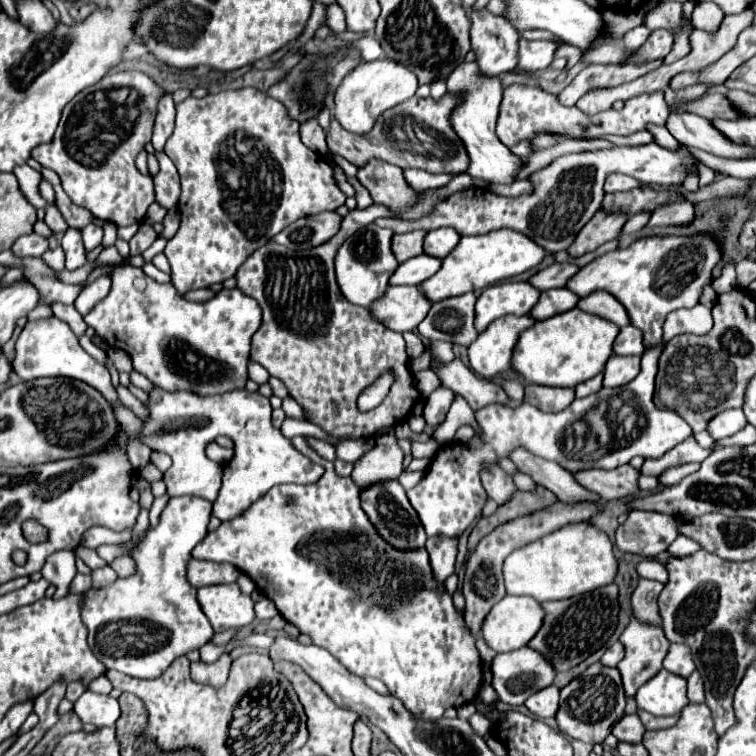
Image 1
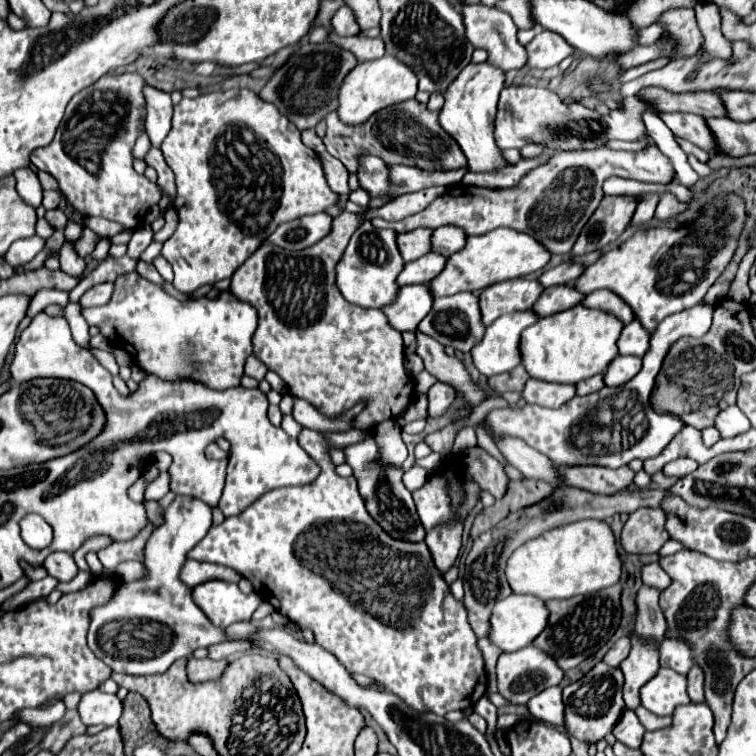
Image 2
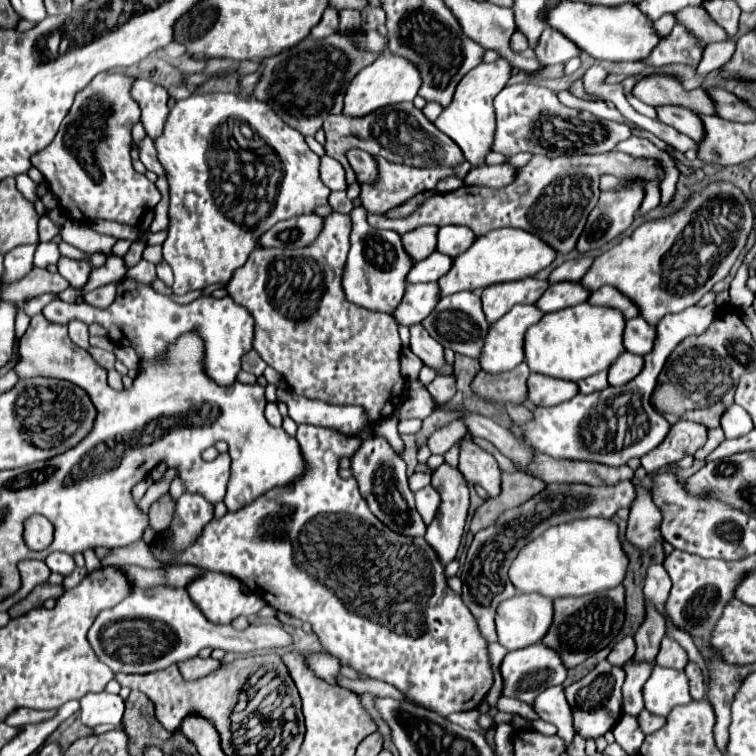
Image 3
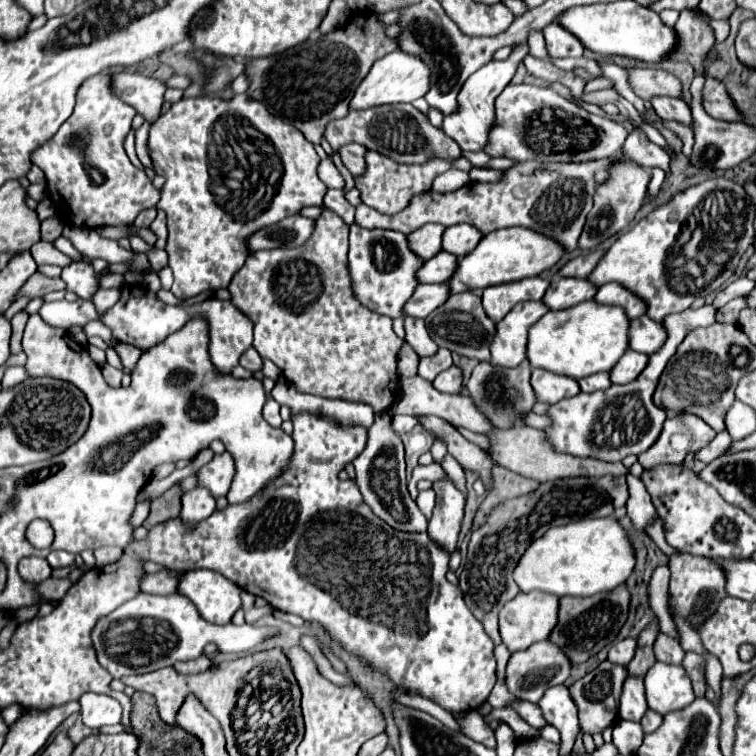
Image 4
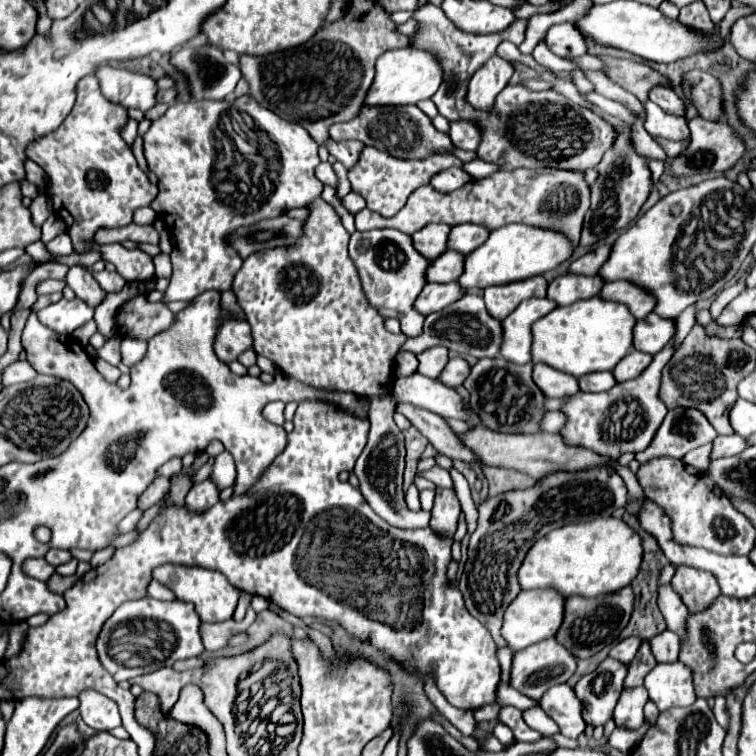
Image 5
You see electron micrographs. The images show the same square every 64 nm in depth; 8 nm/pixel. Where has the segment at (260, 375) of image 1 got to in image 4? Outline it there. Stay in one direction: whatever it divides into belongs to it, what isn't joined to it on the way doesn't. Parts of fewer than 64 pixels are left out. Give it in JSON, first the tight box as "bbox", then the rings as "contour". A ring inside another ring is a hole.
{"bbox":[240,348,262,372],"contour":[[[248,348],[240,358],[240,366],[250,372],[258,372],[258,370],[262,370],[262,358],[254,348]]]}

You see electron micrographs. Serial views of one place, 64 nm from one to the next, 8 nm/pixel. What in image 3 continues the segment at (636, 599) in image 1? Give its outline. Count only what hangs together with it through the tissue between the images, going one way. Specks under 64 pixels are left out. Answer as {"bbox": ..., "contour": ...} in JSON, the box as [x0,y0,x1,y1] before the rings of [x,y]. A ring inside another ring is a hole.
{"bbox":[634,600,666,660],"contour":[[[646,600],[646,616],[640,628],[634,634],[636,640],[636,658],[638,660],[654,660],[660,648],[660,640],[666,636],[666,618],[654,608],[650,600]]]}

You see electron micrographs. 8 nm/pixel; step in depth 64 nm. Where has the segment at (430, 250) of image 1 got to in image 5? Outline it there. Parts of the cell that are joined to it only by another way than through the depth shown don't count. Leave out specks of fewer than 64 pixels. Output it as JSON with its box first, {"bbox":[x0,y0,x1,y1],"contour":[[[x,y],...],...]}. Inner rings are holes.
{"bbox":[448,224,490,256],"contour":[[[458,224],[448,234],[448,248],[466,256],[476,250],[488,238],[488,234],[490,230],[478,224]]]}

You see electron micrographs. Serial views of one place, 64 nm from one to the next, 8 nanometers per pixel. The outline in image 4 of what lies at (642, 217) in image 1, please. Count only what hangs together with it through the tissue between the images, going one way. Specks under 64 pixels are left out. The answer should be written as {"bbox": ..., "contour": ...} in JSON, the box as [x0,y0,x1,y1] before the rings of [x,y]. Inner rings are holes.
{"bbox":[648,168,664,200],"contour":[[[654,168],[652,170],[652,178],[650,178],[650,184],[648,184],[648,200],[654,200],[656,196],[658,196],[658,192],[660,192],[660,186],[662,186],[662,182],[664,182],[664,172],[660,170],[660,168]]]}

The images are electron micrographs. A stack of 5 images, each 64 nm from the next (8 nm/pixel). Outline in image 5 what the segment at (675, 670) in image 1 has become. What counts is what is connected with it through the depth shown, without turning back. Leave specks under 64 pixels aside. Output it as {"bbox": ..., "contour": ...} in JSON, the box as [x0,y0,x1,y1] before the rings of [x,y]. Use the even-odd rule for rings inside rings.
{"bbox":[650,630,680,662],"contour":[[[664,630],[658,636],[650,638],[650,646],[652,646],[652,654],[658,662],[676,662],[678,654],[680,654],[680,638],[670,632]]]}

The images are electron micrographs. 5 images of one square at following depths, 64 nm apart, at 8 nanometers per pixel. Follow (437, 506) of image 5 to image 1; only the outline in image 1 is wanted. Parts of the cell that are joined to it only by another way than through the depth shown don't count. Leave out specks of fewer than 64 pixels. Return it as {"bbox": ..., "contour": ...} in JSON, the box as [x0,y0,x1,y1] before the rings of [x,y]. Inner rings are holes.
{"bbox":[426,536,456,582],"contour":[[[442,536],[428,538],[426,550],[430,554],[430,566],[436,582],[446,582],[450,574],[454,574],[454,562],[456,562],[456,540],[442,540]]]}

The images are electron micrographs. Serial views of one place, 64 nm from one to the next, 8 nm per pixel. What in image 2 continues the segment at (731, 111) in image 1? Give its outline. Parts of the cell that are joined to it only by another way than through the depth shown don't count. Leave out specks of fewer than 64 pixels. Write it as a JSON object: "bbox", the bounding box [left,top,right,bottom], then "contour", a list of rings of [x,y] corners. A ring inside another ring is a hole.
{"bbox":[638,88,726,118],"contour":[[[646,88],[646,92],[640,92],[638,96],[650,100],[650,104],[654,104],[654,108],[662,112],[692,112],[704,118],[726,116],[726,108],[718,92],[694,92],[686,96],[670,96],[670,92],[662,92],[662,88]]]}

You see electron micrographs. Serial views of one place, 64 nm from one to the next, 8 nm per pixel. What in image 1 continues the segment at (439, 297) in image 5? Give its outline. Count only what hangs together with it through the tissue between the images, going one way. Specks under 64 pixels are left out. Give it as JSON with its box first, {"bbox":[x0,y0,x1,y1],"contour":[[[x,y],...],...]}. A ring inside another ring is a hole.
{"bbox":[370,286,430,332],"contour":[[[392,286],[386,290],[384,296],[380,296],[378,300],[374,300],[374,304],[370,306],[370,314],[374,320],[382,322],[388,330],[394,330],[394,332],[410,332],[414,330],[428,314],[430,310],[430,300],[426,300],[420,292],[418,286]]]}

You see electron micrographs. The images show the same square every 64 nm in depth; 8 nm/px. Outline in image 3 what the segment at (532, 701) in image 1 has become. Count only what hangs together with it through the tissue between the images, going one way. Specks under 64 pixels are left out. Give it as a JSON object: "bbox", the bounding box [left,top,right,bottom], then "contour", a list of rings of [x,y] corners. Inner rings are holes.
{"bbox":[534,686,574,744],"contour":[[[550,686],[548,690],[544,690],[536,700],[534,700],[534,712],[554,724],[560,732],[560,736],[570,744],[572,736],[574,736],[574,728],[572,728],[572,716],[570,716],[570,706],[566,704],[564,698],[564,688],[562,686]]]}

